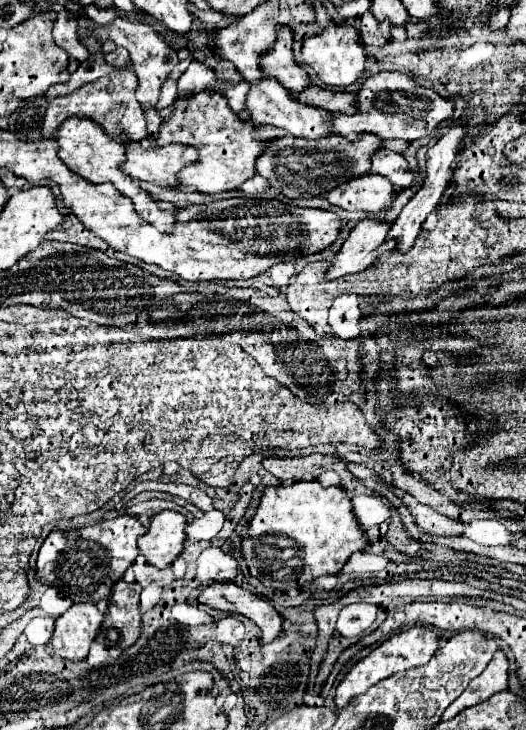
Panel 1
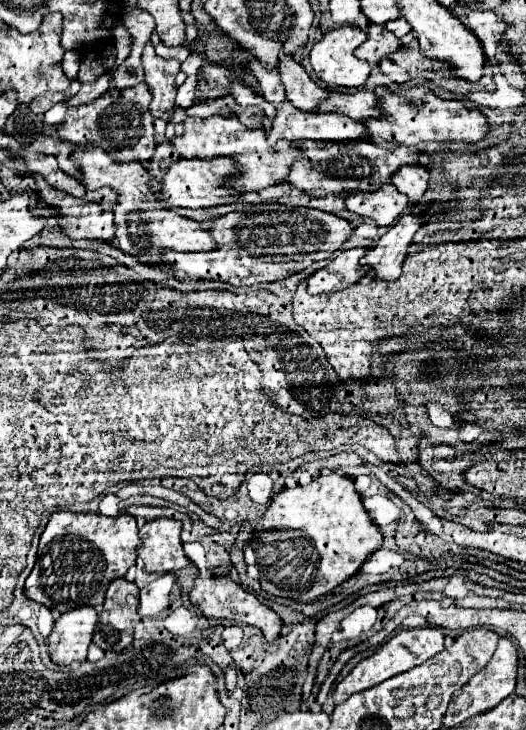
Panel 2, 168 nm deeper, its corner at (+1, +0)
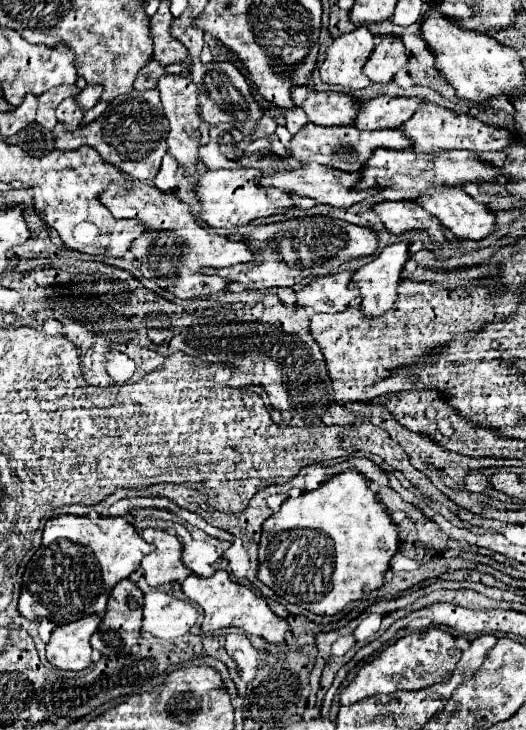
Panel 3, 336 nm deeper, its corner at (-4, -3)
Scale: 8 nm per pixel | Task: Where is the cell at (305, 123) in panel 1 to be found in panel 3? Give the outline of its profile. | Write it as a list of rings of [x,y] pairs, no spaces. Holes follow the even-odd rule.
[[[308,123],[294,139],[292,139],[292,147],[290,153],[296,161],[300,163],[320,163],[320,165],[328,165],[340,171],[348,171],[348,173],[358,173],[362,171],[362,167],[366,165],[366,161],[372,157],[372,153],[376,149],[412,149],[412,139],[406,133],[400,133],[400,129],[382,129],[382,131],[362,131],[354,125],[346,125],[346,127],[320,127],[320,125],[312,125]]]

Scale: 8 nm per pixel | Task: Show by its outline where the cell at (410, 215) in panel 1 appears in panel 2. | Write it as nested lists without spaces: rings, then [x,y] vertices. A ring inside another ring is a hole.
[[[403,214],[389,228],[389,232],[379,238],[377,246],[363,256],[363,262],[367,262],[375,270],[375,276],[391,280],[401,274],[407,248],[413,242],[413,236],[421,226],[423,216],[425,214]]]

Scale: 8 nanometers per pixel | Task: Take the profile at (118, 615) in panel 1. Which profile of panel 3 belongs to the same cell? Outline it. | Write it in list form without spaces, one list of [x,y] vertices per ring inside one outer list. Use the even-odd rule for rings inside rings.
[[[124,579],[120,581],[108,597],[108,607],[106,607],[106,615],[100,621],[96,633],[92,635],[92,647],[98,649],[102,655],[106,657],[116,657],[116,655],[128,655],[130,649],[138,643],[140,639],[140,625],[142,625],[142,603],[144,593],[138,589],[136,583]]]

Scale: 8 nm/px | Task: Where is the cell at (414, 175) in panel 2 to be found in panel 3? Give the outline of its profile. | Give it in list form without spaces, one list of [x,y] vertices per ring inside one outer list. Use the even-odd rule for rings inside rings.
[[[428,189],[418,203],[458,239],[486,239],[496,231],[494,213],[462,189]]]

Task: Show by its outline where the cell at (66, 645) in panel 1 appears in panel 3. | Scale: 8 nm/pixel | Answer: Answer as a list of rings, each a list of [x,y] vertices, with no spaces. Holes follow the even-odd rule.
[[[86,615],[74,623],[56,627],[46,645],[48,661],[58,669],[70,671],[86,669],[92,663],[90,637],[96,631],[98,623],[100,623],[98,615]]]

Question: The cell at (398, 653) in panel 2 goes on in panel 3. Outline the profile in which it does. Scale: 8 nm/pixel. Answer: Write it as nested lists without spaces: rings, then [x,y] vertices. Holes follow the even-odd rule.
[[[440,627],[410,633],[402,639],[398,639],[396,643],[388,645],[374,661],[366,663],[358,671],[358,675],[352,679],[352,683],[346,689],[342,689],[340,703],[352,705],[352,703],[358,703],[366,697],[380,695],[380,693],[426,689],[434,683],[444,681],[448,675],[452,675],[460,657],[462,657],[462,651],[456,647],[454,637]]]

